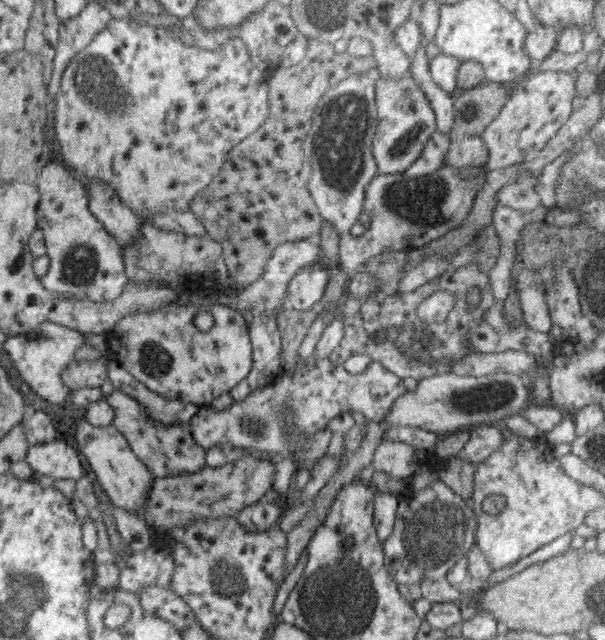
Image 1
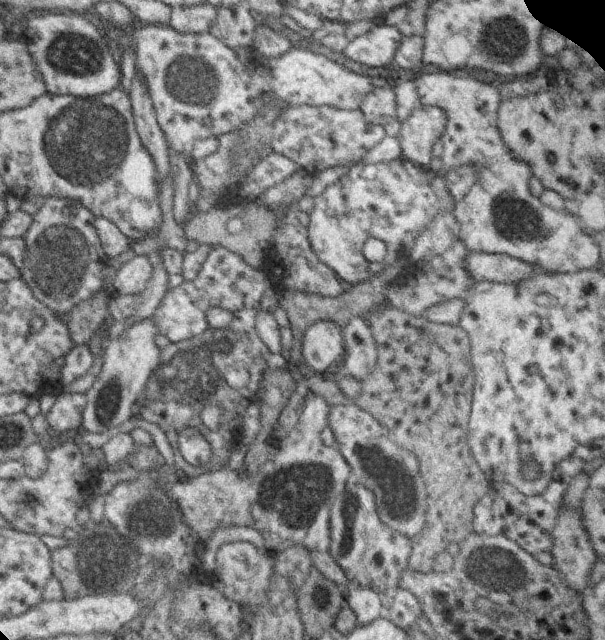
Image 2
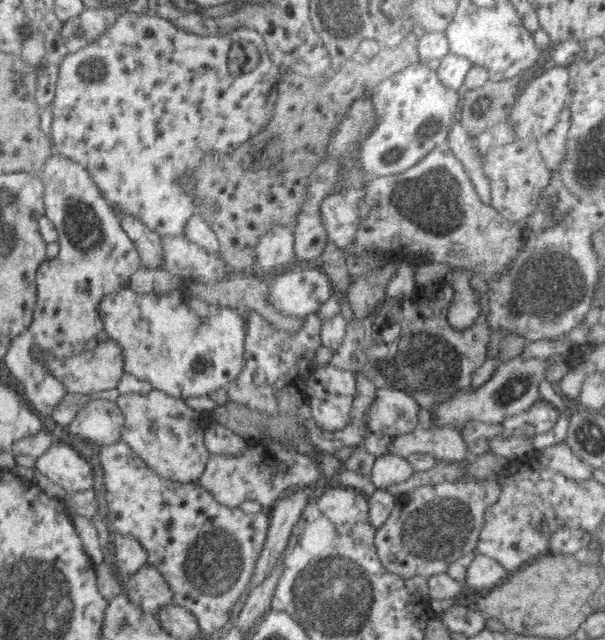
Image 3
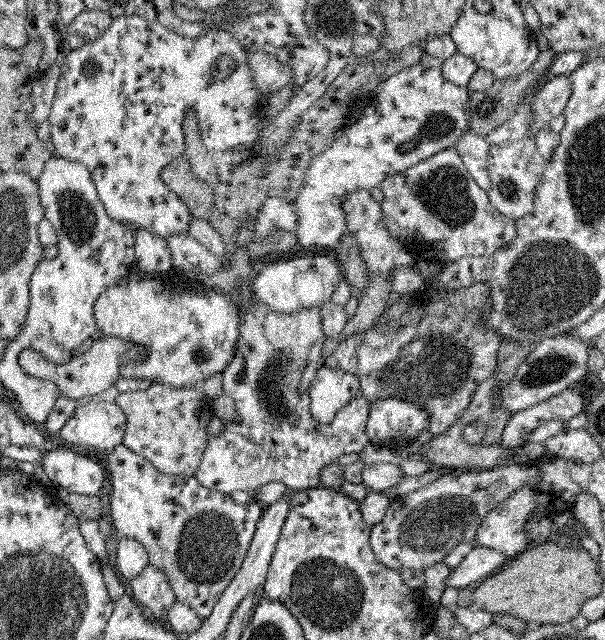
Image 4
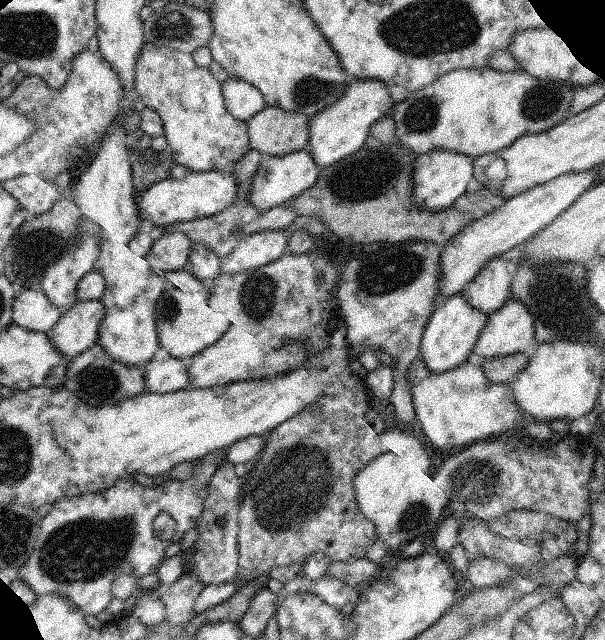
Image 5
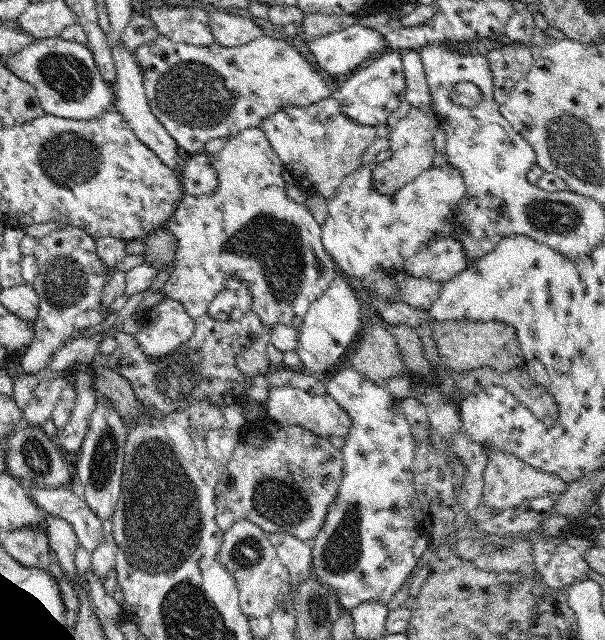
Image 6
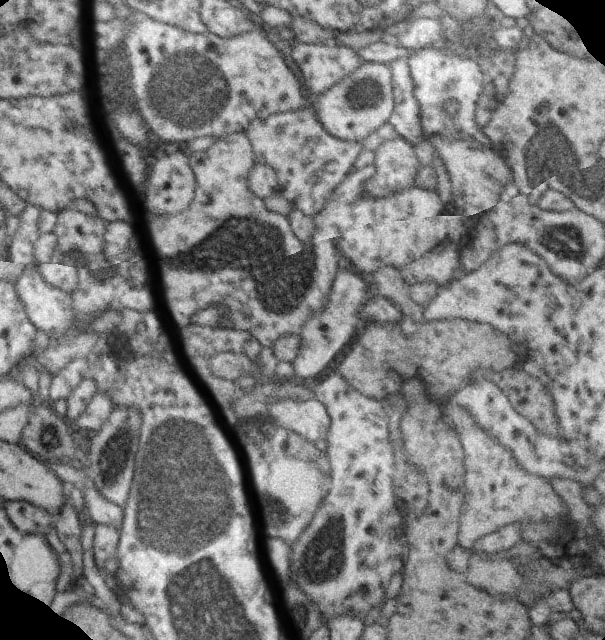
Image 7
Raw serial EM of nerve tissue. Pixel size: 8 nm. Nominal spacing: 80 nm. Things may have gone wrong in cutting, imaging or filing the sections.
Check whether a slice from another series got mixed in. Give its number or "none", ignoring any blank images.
5

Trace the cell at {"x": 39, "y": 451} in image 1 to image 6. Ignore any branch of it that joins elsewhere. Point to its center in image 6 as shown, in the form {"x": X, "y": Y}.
{"x": 339, "y": 52}

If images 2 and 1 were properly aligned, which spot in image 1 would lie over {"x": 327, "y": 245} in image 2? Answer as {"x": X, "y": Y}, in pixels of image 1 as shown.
{"x": 233, "y": 357}

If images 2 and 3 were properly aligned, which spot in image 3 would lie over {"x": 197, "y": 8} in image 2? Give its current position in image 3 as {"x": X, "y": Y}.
{"x": 163, "y": 619}

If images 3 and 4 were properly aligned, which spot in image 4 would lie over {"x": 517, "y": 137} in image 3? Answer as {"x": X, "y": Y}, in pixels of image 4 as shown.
{"x": 518, "y": 139}

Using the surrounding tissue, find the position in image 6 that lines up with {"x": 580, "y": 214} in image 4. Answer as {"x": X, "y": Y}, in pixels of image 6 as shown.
{"x": 185, "y": 598}

